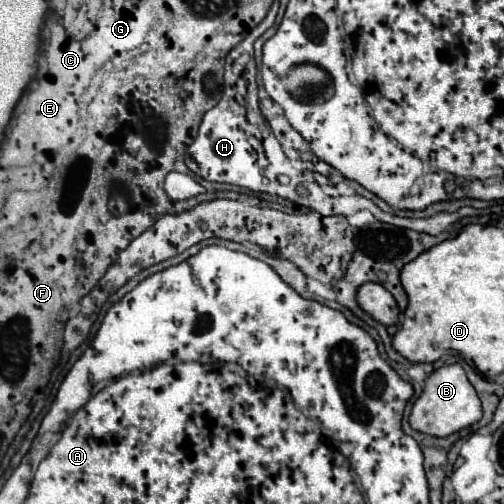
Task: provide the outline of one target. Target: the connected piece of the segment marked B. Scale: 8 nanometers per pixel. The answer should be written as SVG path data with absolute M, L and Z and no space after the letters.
M446 364L432 372L424 384L420 398L414 402L410 412L410 426L430 436L450 436L462 428L472 426L482 418L482 406L476 390L466 378L460 364Z

